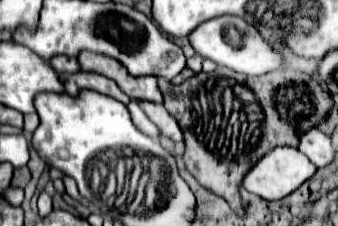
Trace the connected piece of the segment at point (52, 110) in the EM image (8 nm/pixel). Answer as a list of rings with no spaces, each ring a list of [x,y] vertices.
[[[84,90],[80,98],[72,98],[68,94],[36,94],[34,108],[40,116],[40,126],[34,130],[32,146],[40,154],[40,158],[46,160],[48,166],[62,170],[64,174],[72,176],[78,184],[78,190],[82,196],[88,196],[88,178],[84,174],[86,162],[94,158],[98,152],[114,150],[114,148],[128,148],[140,153],[150,153],[153,156],[160,155],[166,160],[166,166],[170,166],[168,152],[160,146],[158,140],[148,138],[142,134],[128,114],[128,108],[122,102],[116,102],[114,98],[108,98],[106,94],[96,94]]]

